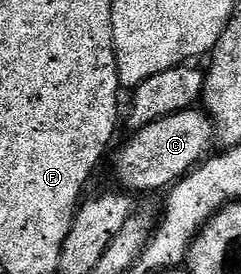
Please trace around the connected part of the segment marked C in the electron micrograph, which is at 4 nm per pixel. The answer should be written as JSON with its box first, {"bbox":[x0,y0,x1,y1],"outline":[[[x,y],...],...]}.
{"bbox":[118,109,216,193],"outline":[[[202,109],[177,111],[152,121],[152,125],[137,128],[133,134],[118,155],[118,179],[123,183],[121,186],[130,193],[165,192],[203,162],[211,154],[210,146],[216,143],[214,122]]]}

